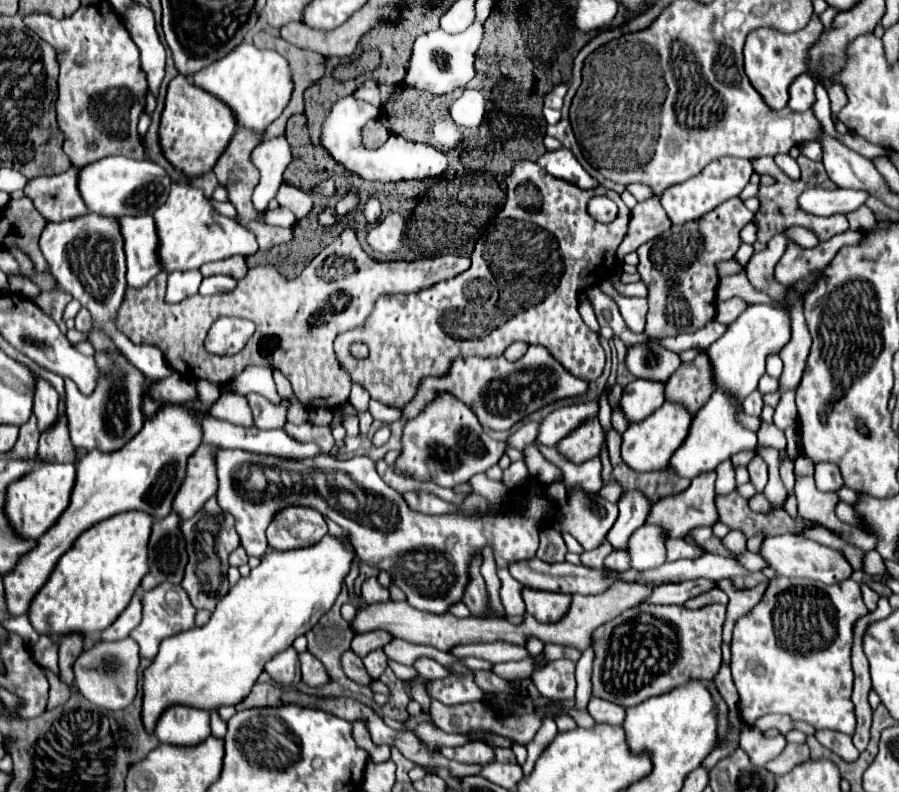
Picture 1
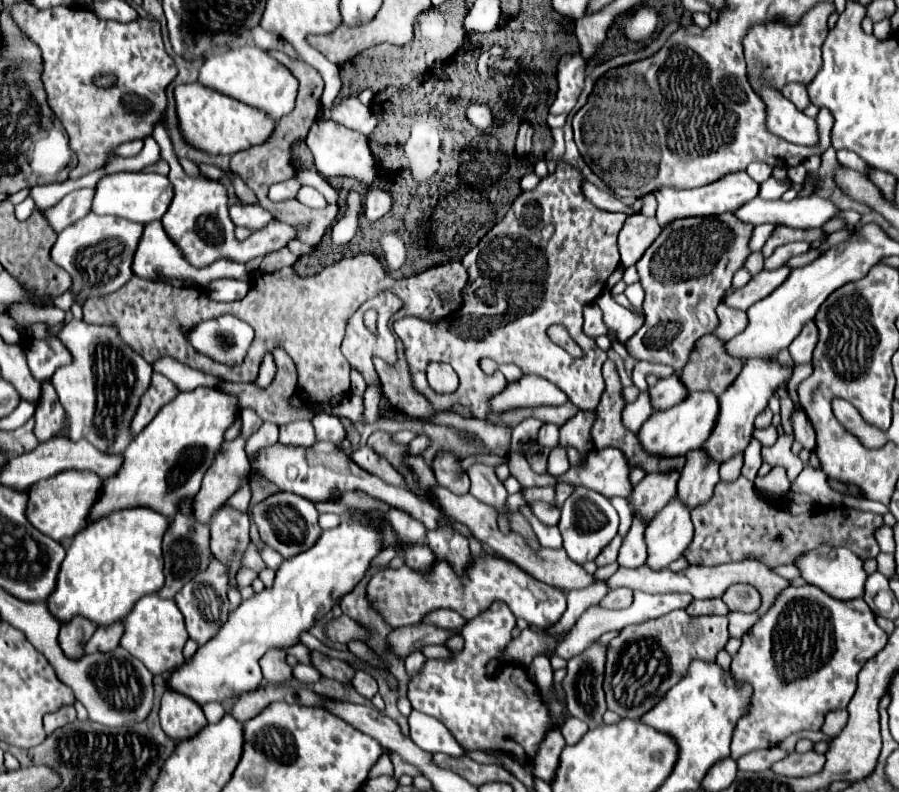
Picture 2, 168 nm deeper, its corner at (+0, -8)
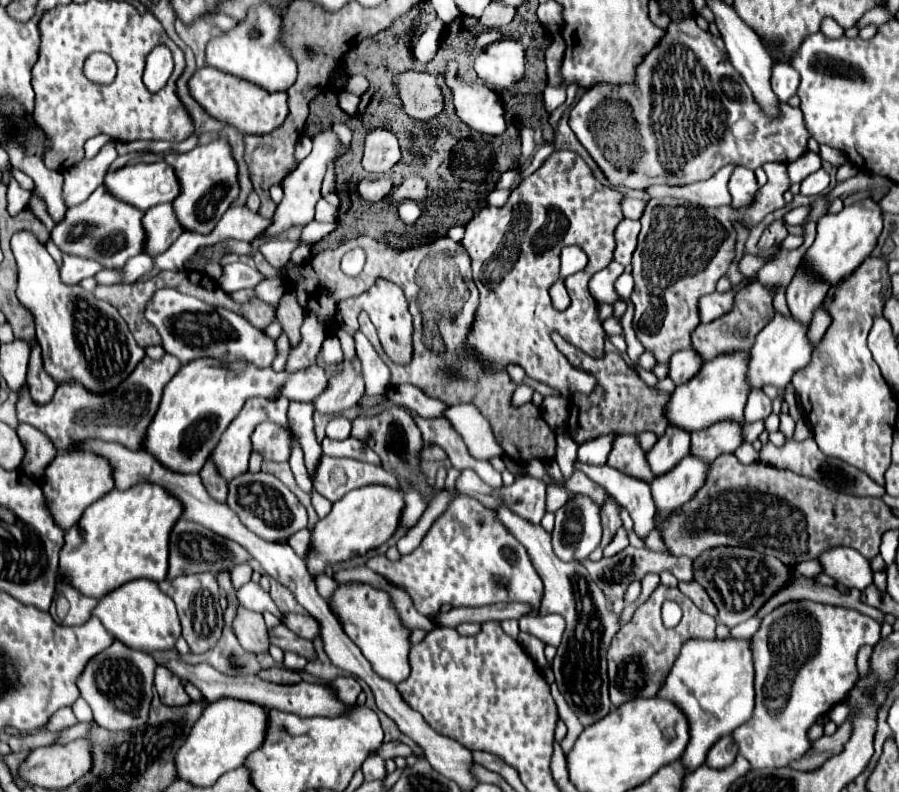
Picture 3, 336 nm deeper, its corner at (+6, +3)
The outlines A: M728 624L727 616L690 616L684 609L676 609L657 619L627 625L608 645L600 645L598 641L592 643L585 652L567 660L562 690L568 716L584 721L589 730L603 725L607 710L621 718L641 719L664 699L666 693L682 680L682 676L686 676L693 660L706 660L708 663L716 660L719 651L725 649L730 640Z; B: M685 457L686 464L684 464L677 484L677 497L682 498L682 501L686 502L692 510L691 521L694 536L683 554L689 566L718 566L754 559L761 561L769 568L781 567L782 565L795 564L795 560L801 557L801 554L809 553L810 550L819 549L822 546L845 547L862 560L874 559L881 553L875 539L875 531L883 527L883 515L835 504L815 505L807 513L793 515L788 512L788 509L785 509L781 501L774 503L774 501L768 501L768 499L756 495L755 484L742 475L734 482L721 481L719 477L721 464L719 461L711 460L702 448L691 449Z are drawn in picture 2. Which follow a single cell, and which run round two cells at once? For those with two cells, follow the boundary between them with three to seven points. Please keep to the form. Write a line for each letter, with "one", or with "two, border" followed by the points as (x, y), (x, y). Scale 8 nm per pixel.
A: two, border (607, 645), (602, 677), (602, 687), (607, 709)
B: two, border (719, 479), (712, 489), (711, 496), (692, 510)

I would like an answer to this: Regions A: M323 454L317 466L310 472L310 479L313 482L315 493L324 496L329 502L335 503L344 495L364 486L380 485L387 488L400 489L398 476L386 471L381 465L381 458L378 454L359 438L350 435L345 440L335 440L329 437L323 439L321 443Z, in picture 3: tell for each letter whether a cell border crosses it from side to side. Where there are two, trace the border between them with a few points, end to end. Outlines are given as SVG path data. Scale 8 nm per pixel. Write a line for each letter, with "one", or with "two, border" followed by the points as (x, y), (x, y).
A: two, border (323, 453), (337, 457), (352, 457), (380, 465)

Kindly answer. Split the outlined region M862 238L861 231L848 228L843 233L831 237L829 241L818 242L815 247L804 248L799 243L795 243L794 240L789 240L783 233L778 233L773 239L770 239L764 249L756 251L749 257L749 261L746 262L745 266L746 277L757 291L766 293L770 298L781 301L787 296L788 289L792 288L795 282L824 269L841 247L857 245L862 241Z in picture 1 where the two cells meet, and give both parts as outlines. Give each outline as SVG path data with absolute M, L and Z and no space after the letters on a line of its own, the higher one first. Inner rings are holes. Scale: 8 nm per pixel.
M848 228L829 241L818 242L818 245L811 248L804 248L794 240L789 240L784 255L775 266L774 278L779 284L792 288L795 282L827 267L841 247L857 245L862 238L861 231Z
M783 233L776 234L764 249L756 251L749 257L745 266L746 277L750 280L750 284L757 291L766 293L777 301L783 300L789 289L786 285L779 284L774 278L775 266L784 255L787 243L789 243L789 238Z

